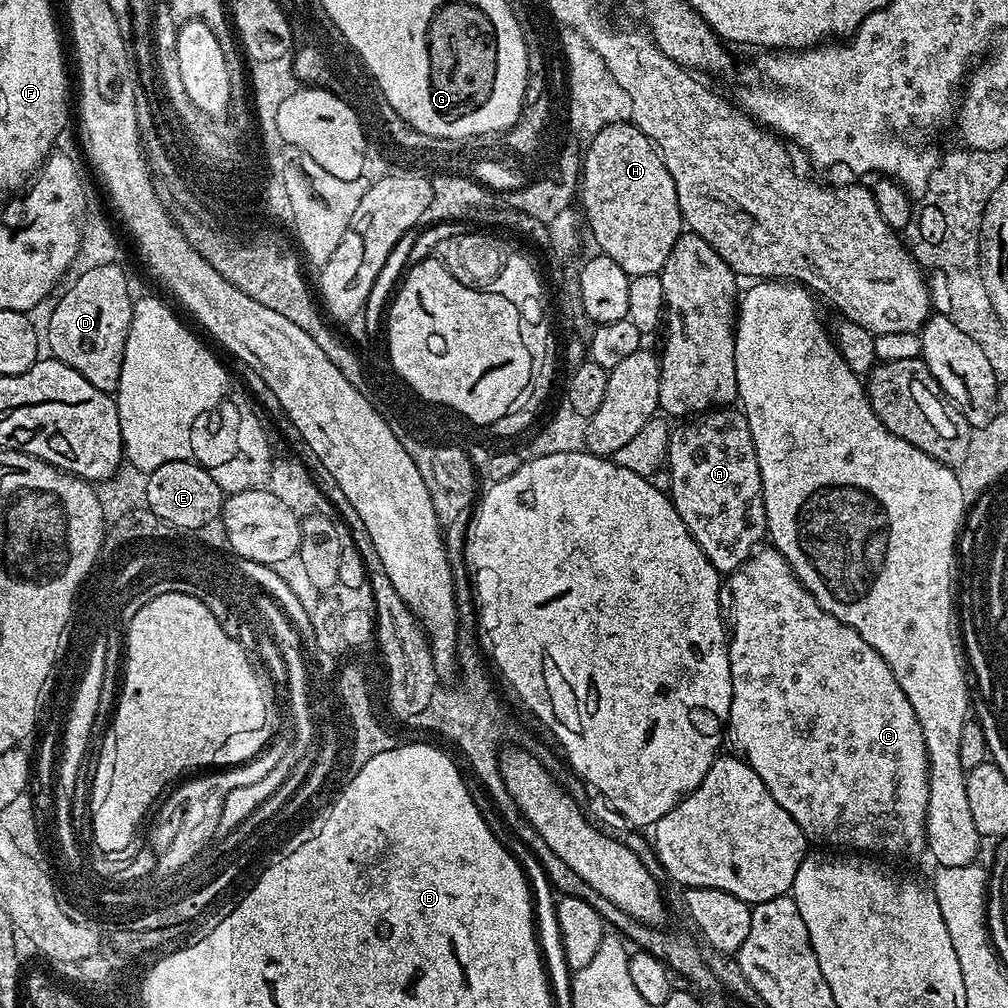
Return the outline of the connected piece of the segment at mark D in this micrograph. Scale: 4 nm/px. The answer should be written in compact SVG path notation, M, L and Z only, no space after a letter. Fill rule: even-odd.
M119 263L94 265L85 267L81 276L64 292L64 297L55 301L50 318L50 350L55 359L66 366L78 370L90 386L98 386L98 390L109 394L120 387L122 362L126 350L126 338L132 321L132 305L134 296L128 293L128 276Z

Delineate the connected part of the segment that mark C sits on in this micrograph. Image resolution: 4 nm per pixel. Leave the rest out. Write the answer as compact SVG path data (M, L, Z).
M761 546L757 548L749 560L745 562L738 571L731 573L731 575L727 577L726 592L727 595L728 592L732 595L732 620L730 616L730 639L728 641L730 678L732 679L732 701L730 702L730 714L728 715L727 727L730 729L730 736L733 736L731 739L734 743L742 746L742 750L744 751L743 759L748 761L749 766L758 774L758 778L762 778L766 790L770 790L770 794L774 794L774 802L778 802L778 806L782 806L782 810L786 810L786 814L790 814L790 818L794 818L794 822L798 822L798 826L809 841L817 840L817 842L820 843L817 845L827 846L832 850L855 850L857 853L871 854L876 858L885 858L884 856L920 855L923 857L928 843L928 830L926 828L926 820L928 818L928 750L926 742L924 741L922 726L914 714L914 706L910 706L906 694L902 694L902 686L898 686L898 682L894 678L894 674L890 670L888 663L886 663L853 628L846 626L838 618L831 616L826 610L822 610L822 606L818 606L816 599L804 589L800 579L792 573L792 567L786 562L784 555L776 548L771 546Z

